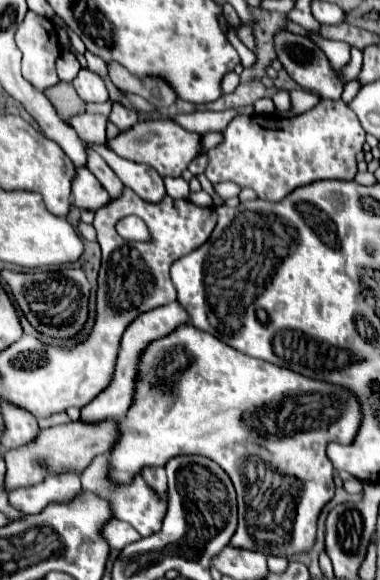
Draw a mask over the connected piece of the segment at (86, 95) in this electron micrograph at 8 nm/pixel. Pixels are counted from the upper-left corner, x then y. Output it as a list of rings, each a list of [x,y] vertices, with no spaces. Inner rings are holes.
[[[80,69],[72,85],[84,103],[106,103],[108,101],[108,91],[102,79],[88,69]]]

